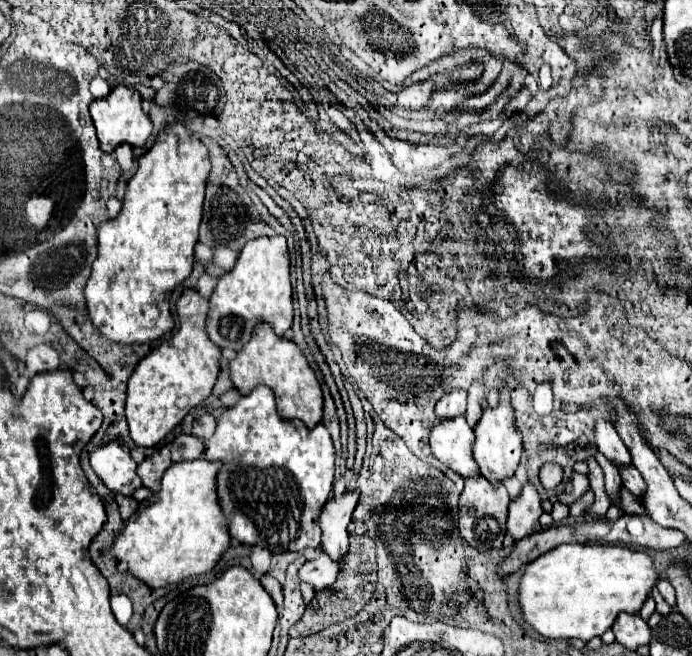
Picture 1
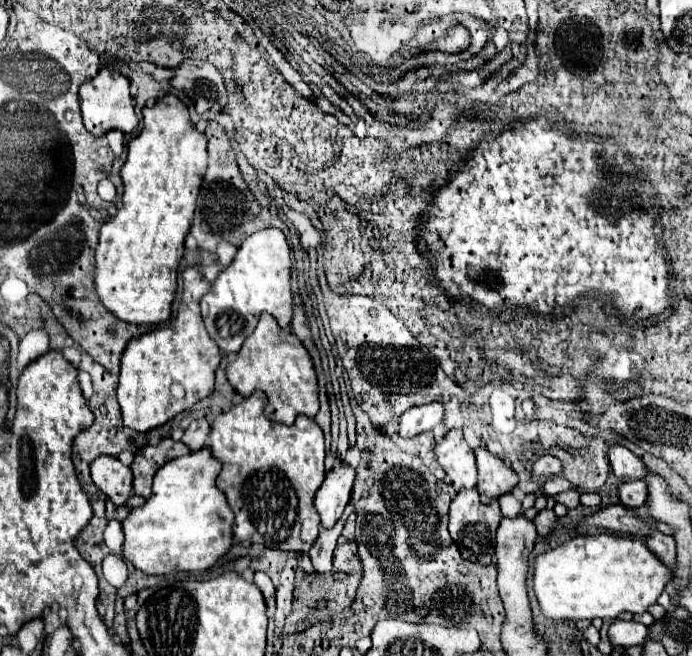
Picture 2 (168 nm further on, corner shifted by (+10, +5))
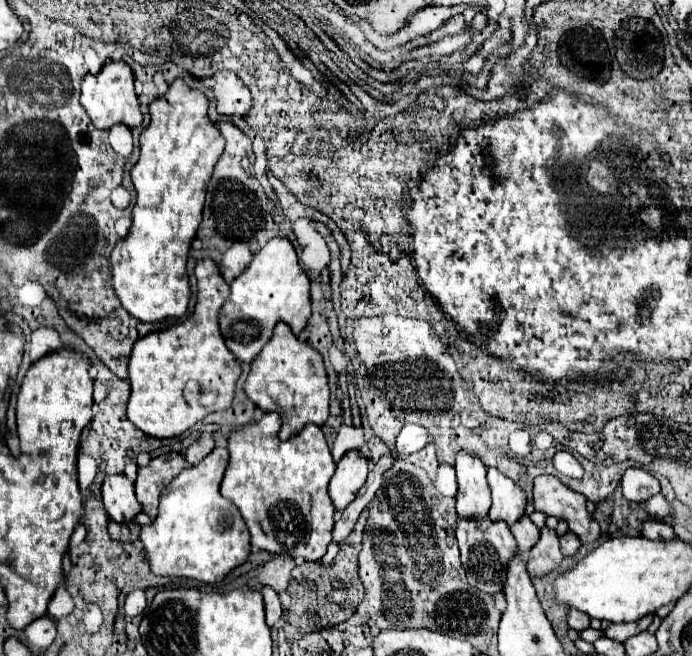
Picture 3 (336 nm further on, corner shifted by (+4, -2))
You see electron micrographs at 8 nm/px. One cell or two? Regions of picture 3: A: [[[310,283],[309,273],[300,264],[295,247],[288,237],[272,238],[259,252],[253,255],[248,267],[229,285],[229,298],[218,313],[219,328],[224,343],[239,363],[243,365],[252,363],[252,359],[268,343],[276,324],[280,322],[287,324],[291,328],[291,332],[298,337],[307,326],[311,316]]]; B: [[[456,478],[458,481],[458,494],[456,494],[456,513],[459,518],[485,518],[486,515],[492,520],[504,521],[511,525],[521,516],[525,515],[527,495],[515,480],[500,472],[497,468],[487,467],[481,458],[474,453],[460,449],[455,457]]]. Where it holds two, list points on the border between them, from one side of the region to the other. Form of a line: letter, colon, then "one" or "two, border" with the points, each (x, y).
A: one
B: two, border (487, 467), (486, 480), (490, 491), (490, 507), (487, 514)

